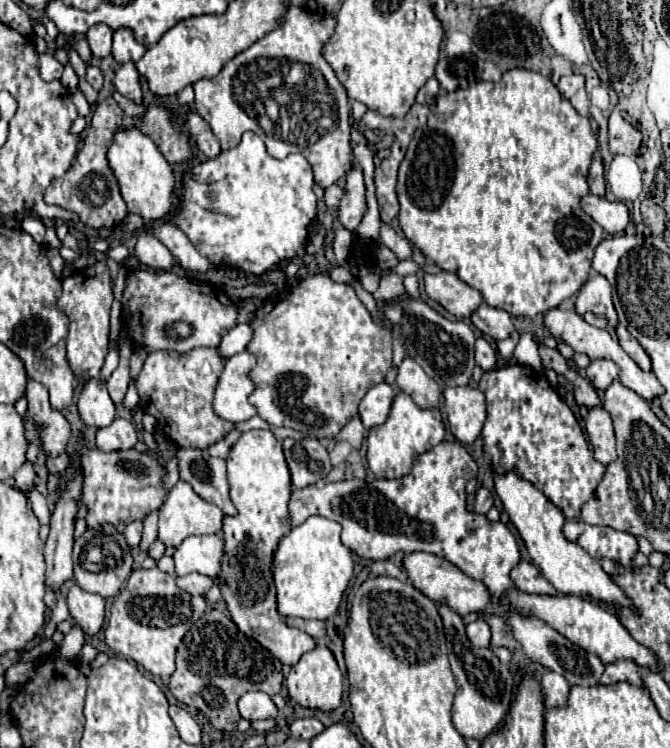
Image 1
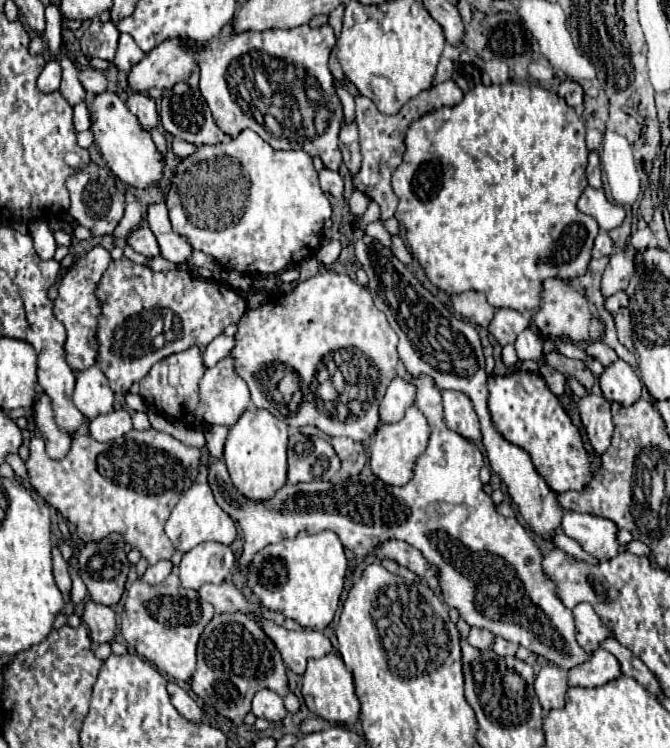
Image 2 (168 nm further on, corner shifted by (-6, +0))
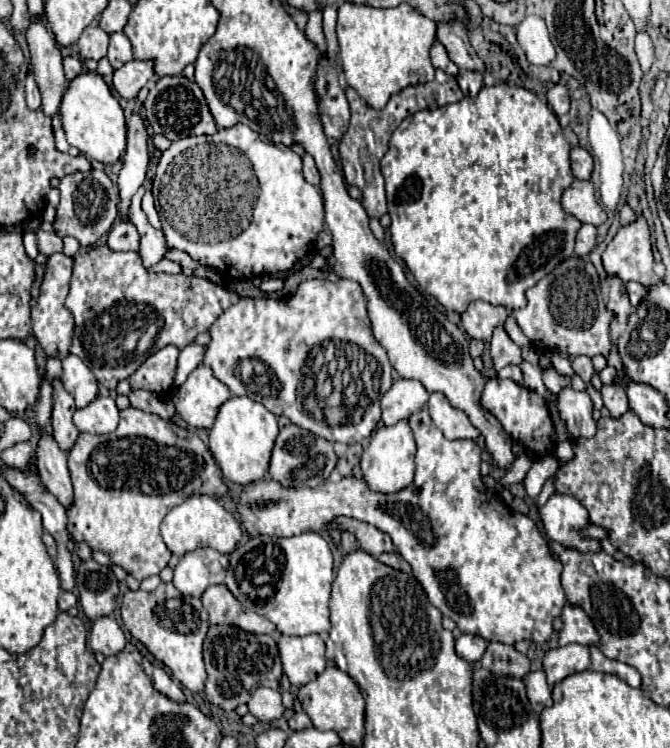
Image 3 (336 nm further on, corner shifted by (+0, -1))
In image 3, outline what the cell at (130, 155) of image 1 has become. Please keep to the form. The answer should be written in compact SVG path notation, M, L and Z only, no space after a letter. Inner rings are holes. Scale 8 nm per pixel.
M84 72L68 84L68 90L60 104L62 126L70 146L76 146L86 158L102 164L116 164L126 154L126 122L118 100L100 74Z

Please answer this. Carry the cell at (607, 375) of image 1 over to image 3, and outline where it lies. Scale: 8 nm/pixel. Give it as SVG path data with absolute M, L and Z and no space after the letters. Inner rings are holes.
M614 380L612 384L602 386L602 398L604 406L610 410L610 416L618 418L628 410L628 396L622 380Z

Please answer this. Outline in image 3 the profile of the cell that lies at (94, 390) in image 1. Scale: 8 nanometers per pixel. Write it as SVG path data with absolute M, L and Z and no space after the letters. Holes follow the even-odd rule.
M74 354L66 356L62 362L64 374L62 384L66 392L76 400L76 408L86 408L98 396L98 382L90 368Z

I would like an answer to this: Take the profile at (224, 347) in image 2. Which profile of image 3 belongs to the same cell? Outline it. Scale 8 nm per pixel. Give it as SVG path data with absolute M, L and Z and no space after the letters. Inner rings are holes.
M190 344L190 346L180 350L178 372L176 372L176 378L174 378L174 384L176 384L174 392L178 390L178 386L182 386L182 382L188 378L188 374L202 364L204 354L206 354L206 346L198 346L198 344Z

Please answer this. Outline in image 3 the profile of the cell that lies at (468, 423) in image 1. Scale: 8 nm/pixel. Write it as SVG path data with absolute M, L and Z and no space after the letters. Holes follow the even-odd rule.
M442 392L430 394L428 412L432 422L442 430L448 440L476 440L480 432L470 424L468 416L454 408Z

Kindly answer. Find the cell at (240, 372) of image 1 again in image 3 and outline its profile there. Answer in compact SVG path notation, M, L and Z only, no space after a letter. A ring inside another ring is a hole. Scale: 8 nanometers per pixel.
M200 364L174 394L172 402L186 424L210 430L220 406L230 398L230 388L226 388L206 364Z

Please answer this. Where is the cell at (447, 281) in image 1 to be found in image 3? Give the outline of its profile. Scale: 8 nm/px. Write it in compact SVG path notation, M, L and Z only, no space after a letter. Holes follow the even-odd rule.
M474 300L468 304L468 308L460 314L462 328L468 336L488 342L492 338L492 332L496 326L502 326L506 320L508 310L502 306L492 306L482 300Z

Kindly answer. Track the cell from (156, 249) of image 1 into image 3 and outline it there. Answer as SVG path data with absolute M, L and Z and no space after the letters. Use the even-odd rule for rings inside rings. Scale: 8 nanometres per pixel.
M130 222L116 224L108 234L108 246L112 250L134 250L134 252L138 252L140 236L138 236L138 230L134 228L134 224L130 224Z

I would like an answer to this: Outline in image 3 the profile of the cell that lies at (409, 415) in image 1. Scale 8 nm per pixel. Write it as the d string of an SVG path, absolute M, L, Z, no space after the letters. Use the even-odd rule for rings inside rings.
M400 420L394 426L378 428L370 438L370 444L364 450L362 462L360 462L366 484L382 494L390 494L406 488L414 478L414 468L416 468L414 456L416 456L416 440L408 420Z

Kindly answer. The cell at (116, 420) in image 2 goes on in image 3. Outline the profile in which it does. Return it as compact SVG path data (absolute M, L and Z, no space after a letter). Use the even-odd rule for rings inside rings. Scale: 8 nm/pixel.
M98 396L86 408L76 410L74 424L80 432L88 434L110 434L118 428L118 406L110 396Z

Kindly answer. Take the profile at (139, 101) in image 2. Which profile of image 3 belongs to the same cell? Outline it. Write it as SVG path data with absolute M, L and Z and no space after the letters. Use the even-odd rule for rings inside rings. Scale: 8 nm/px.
M132 112L132 116L126 122L128 126L128 148L126 156L122 160L122 170L118 176L118 188L120 188L120 214L126 220L130 198L134 192L144 184L146 170L148 170L148 144L150 136L146 132L144 118L138 112Z

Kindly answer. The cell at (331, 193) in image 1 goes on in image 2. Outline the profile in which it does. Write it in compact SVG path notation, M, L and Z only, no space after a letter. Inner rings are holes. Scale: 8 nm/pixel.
M324 167L322 171L318 171L318 179L320 179L320 187L324 193L330 193L334 197L342 197L344 181L342 181L338 171L330 171Z

